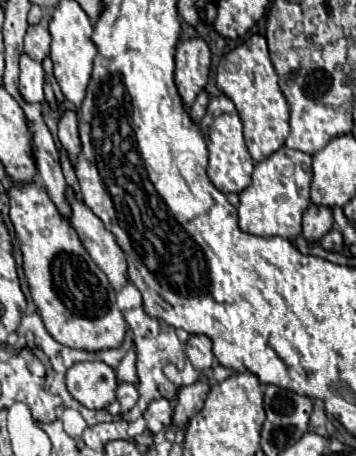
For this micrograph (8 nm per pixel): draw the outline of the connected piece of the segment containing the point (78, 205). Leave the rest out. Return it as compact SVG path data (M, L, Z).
M67 189L67 197L73 207L73 215L71 215L73 229L77 231L79 239L83 241L91 259L107 275L113 289L119 291L121 287L125 287L129 283L127 261L123 259L121 247L115 243L115 237L111 235L111 231L107 231L103 227L103 221L85 203L75 199L71 189Z

